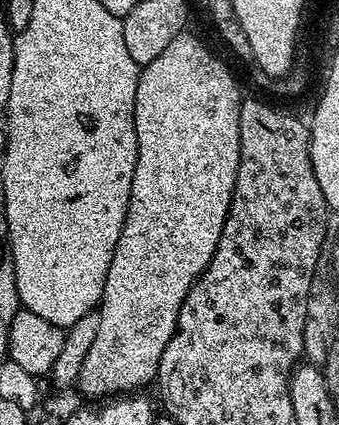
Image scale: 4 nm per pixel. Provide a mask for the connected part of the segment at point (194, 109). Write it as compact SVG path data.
M183 32L156 56L148 65L141 67L136 88L136 104L134 105L134 123L136 124L136 172L132 172L132 192L128 212L124 216L124 228L120 232L120 240L116 240L116 252L112 252L112 264L108 264L108 276L104 280L102 301L97 307L98 327L92 340L92 348L88 348L88 356L84 356L84 364L80 367L80 374L76 383L86 398L106 400L111 396L125 396L131 392L138 392L141 386L146 386L158 377L160 356L164 356L164 348L168 348L168 340L172 340L174 330L178 326L180 308L192 288L192 284L208 268L212 256L218 251L220 232L224 232L226 217L234 199L234 185L240 168L240 108L244 101L244 94L238 91L238 82L234 74L201 42L193 38L190 32Z

